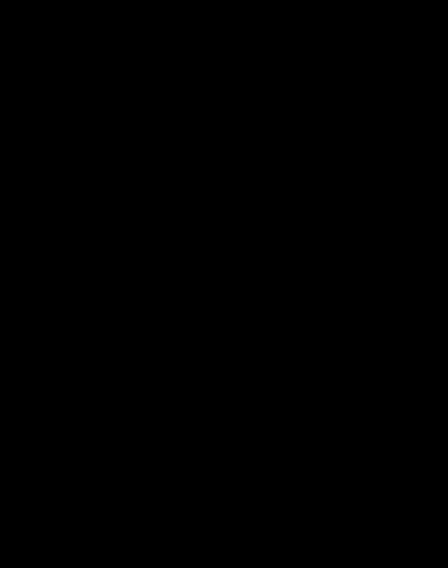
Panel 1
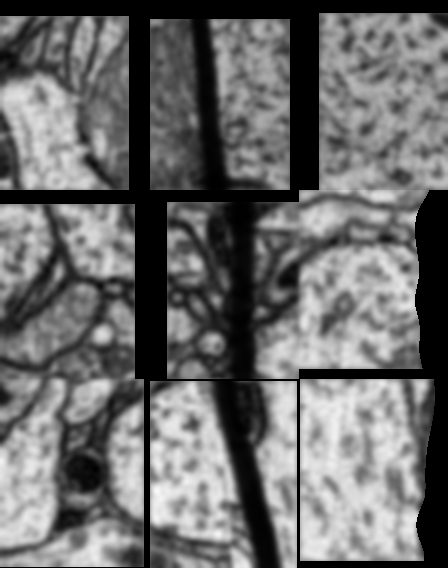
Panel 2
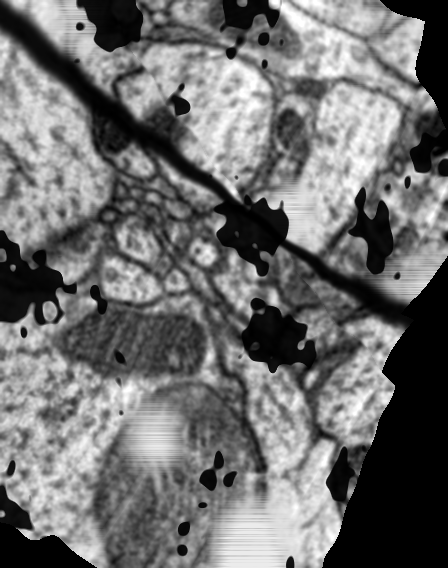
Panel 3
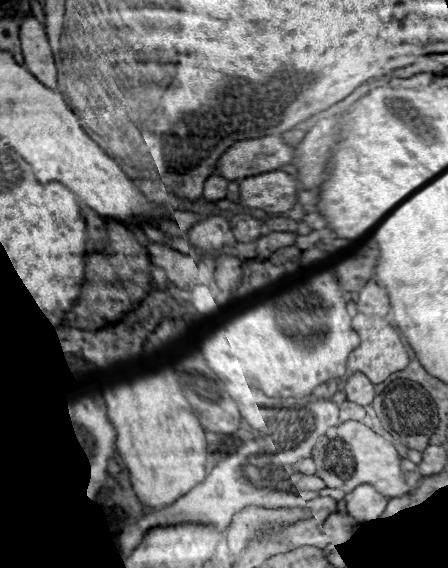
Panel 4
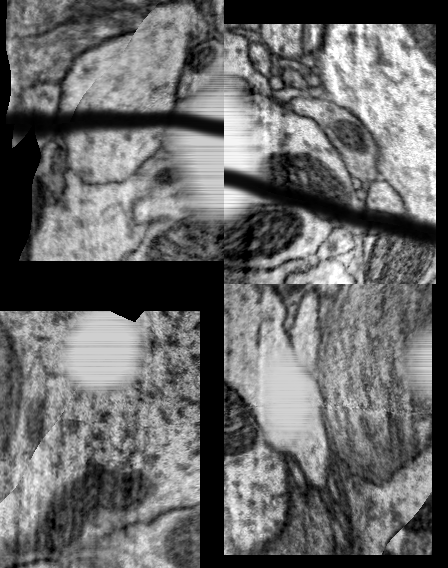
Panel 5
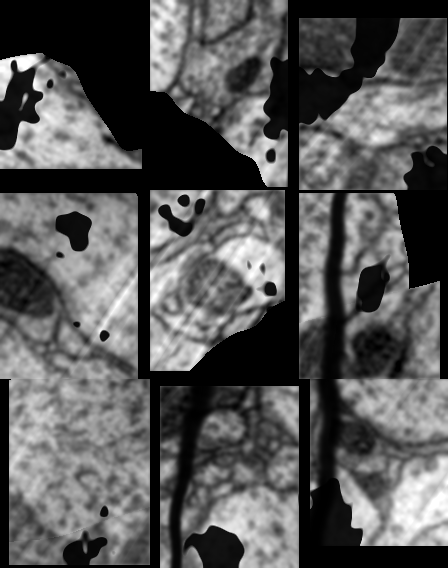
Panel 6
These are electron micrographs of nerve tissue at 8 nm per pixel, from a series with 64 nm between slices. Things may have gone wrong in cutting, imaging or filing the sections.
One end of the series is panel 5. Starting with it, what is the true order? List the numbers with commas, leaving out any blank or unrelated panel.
5, 4, 3, 2, 6

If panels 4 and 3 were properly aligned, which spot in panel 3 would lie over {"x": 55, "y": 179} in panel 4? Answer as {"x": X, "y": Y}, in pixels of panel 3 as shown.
{"x": 324, "y": 438}

